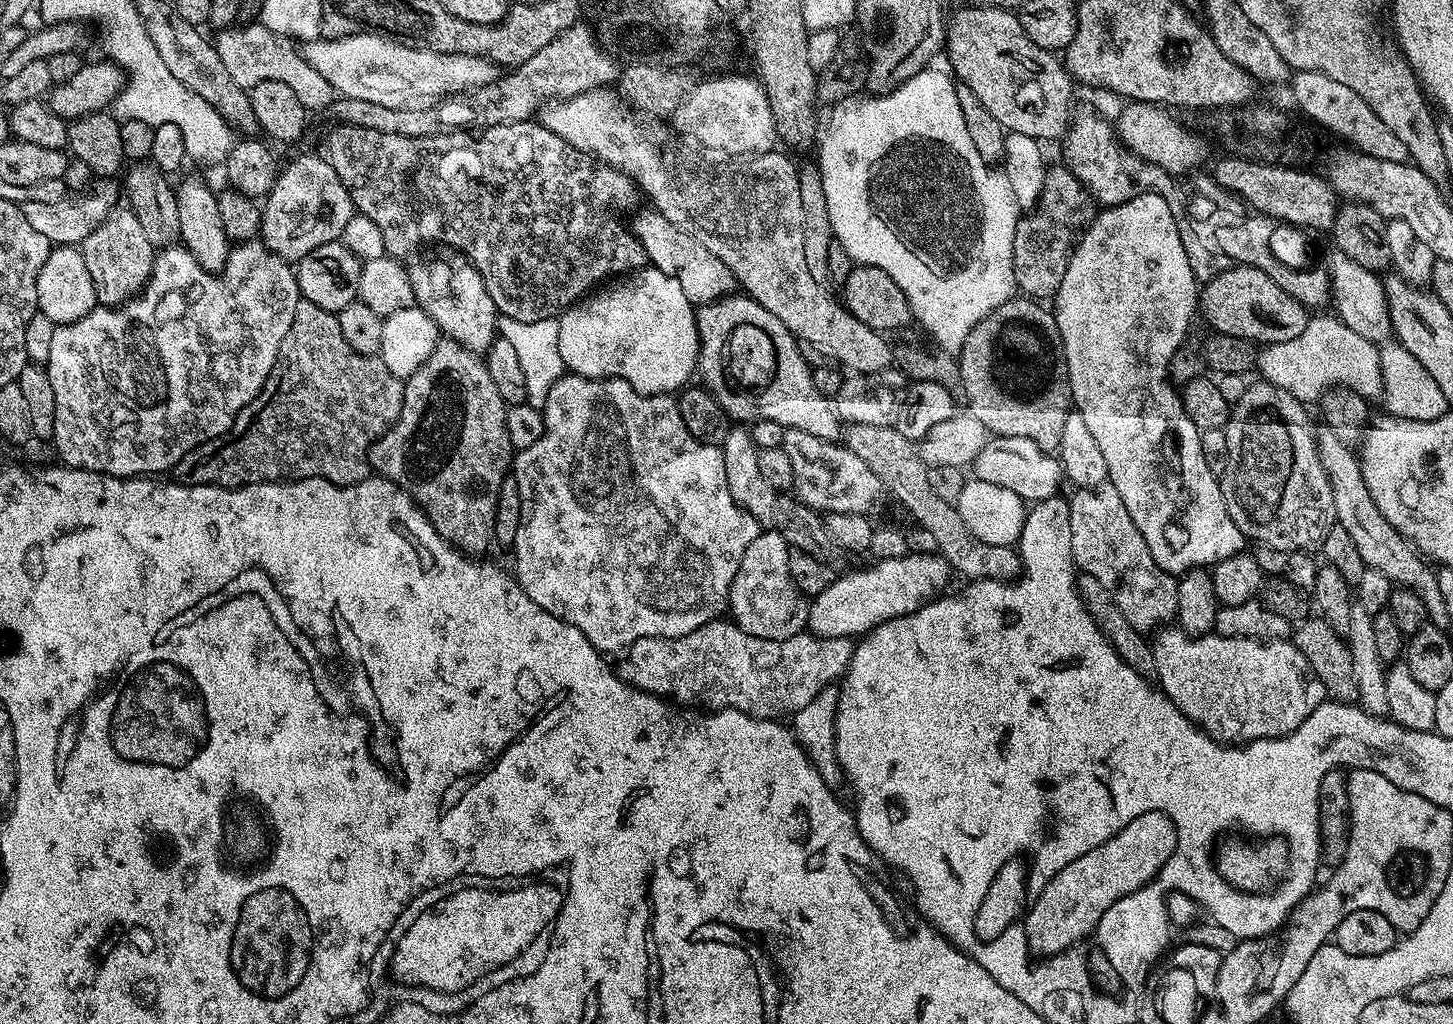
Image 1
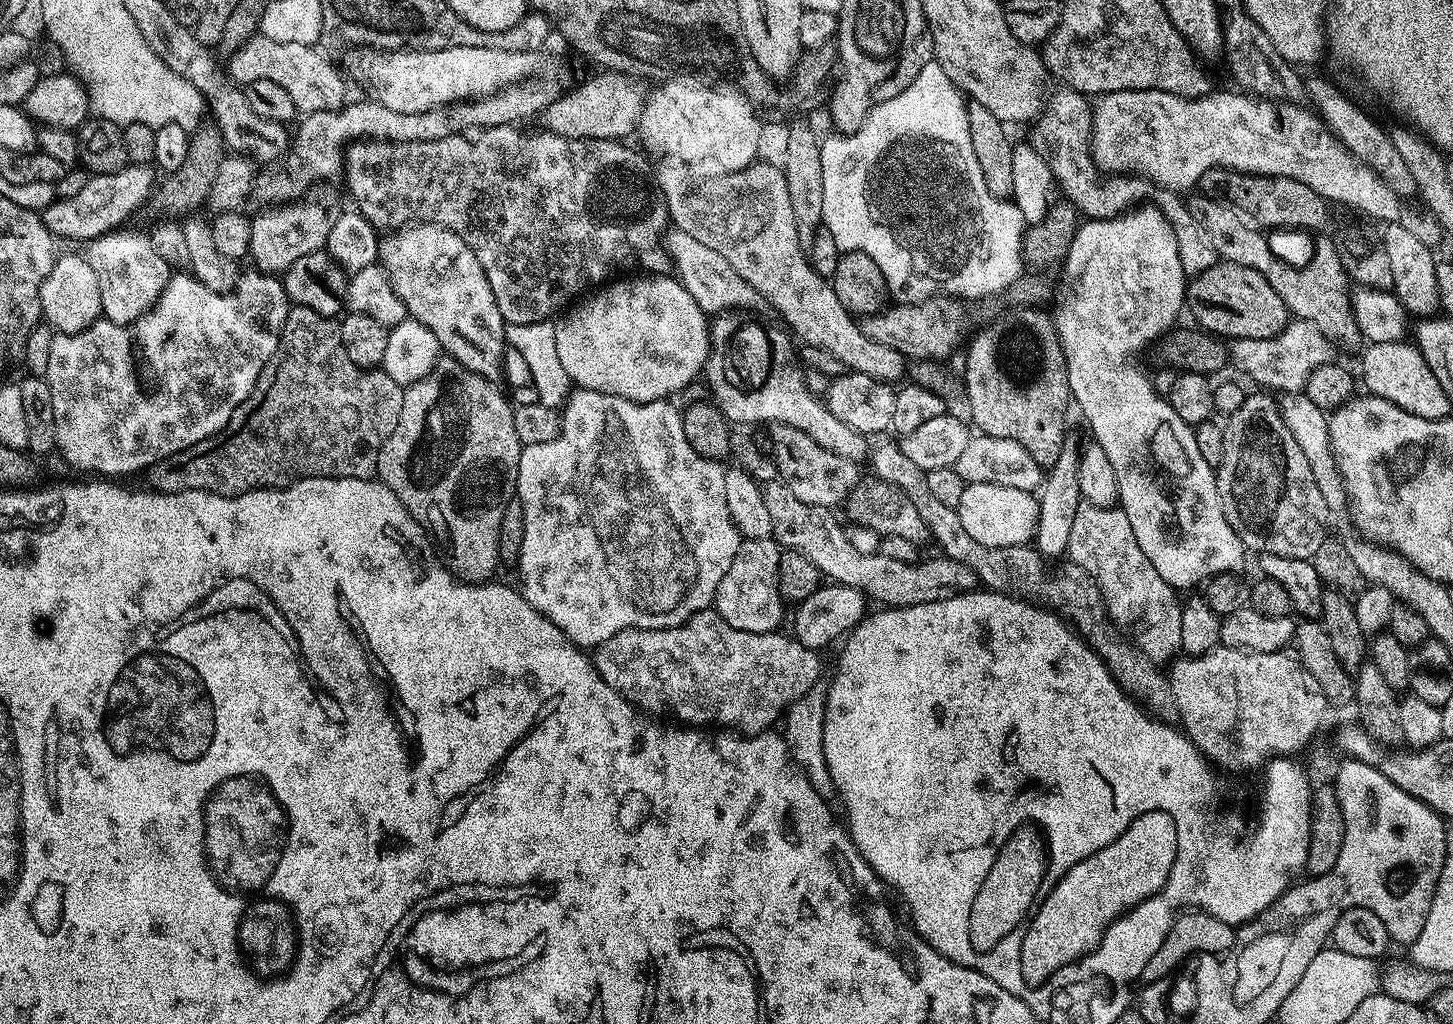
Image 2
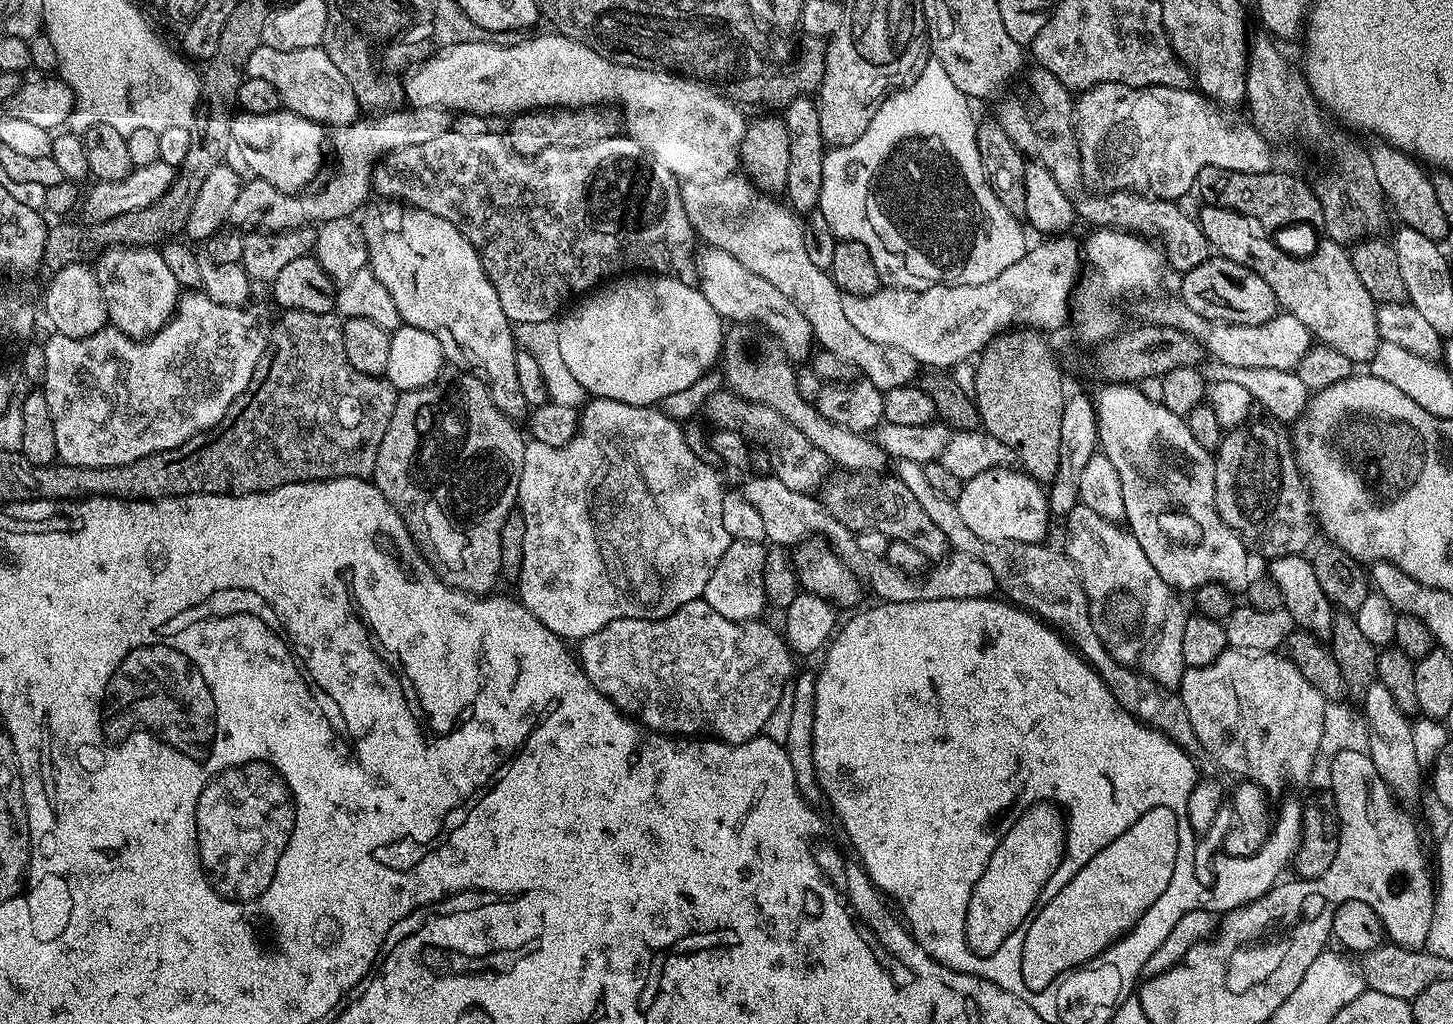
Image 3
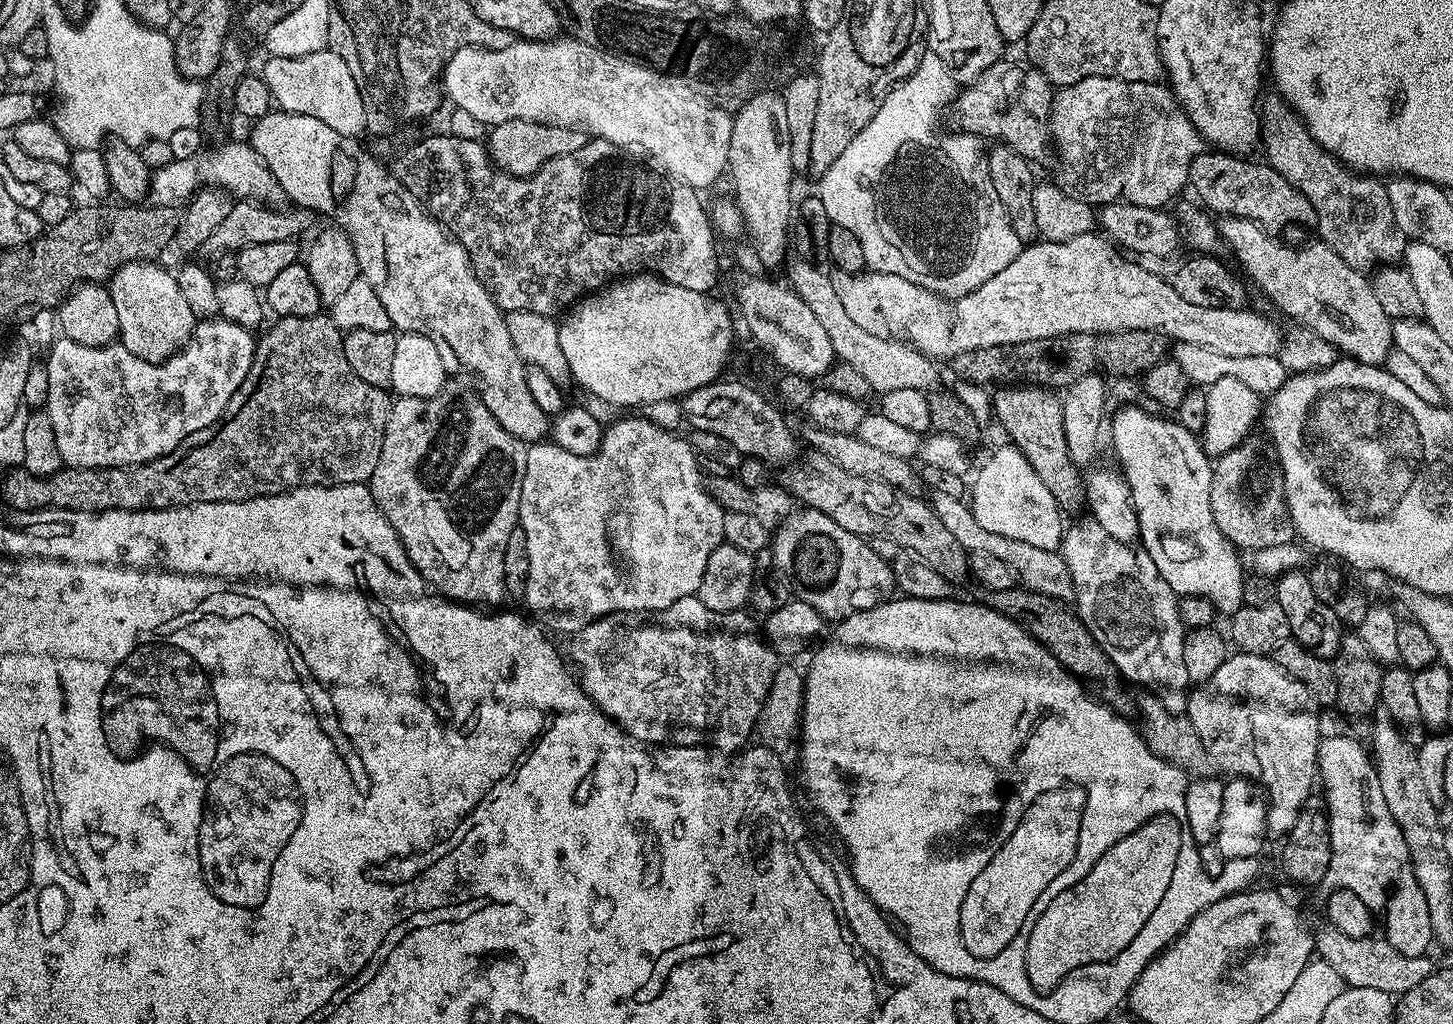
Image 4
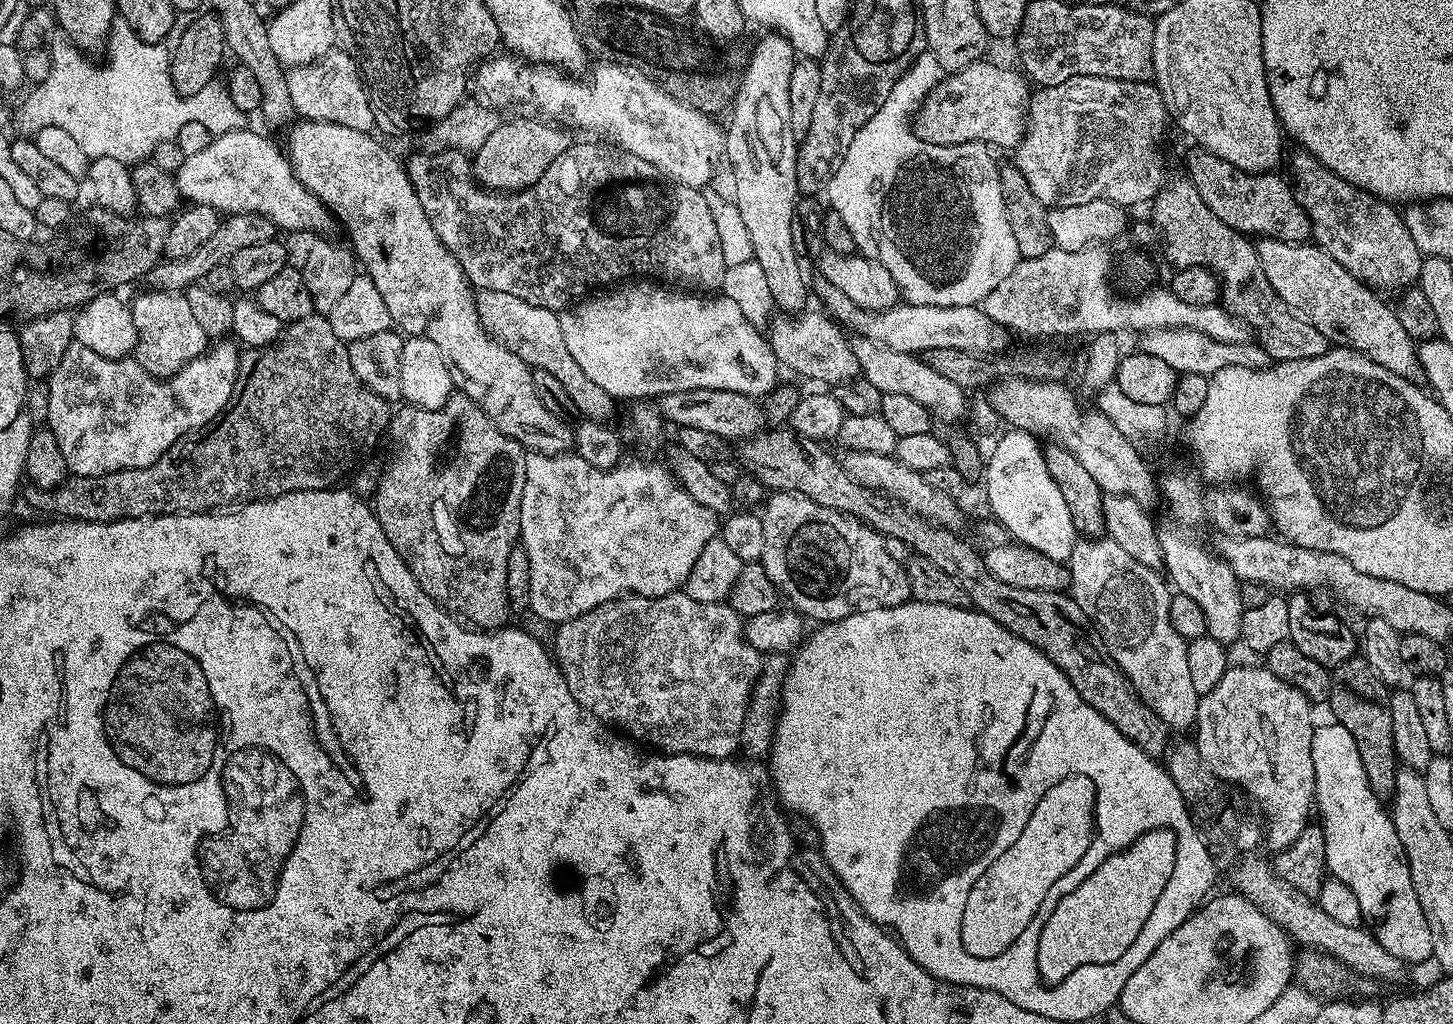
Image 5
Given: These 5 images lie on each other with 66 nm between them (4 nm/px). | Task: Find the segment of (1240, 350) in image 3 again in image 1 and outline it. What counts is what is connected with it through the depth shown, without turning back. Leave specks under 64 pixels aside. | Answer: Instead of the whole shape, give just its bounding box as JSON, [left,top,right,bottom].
[1255,314,1384,402]

